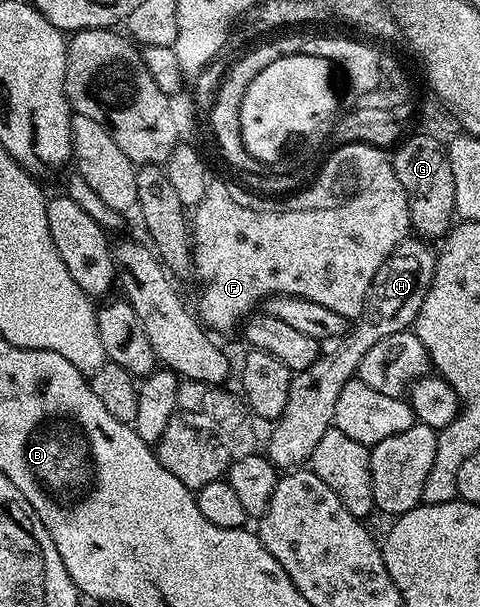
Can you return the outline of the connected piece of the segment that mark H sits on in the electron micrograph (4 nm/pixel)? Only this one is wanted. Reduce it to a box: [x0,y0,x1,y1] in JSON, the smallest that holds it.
[264,237,438,469]

